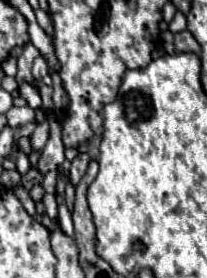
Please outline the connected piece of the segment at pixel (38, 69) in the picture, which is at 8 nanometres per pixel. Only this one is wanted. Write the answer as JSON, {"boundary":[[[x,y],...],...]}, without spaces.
{"boundary":[[[37,57],[37,59],[33,61],[33,87],[35,87],[35,89],[39,89],[41,81],[43,81],[43,77],[45,77],[47,73],[49,73],[49,69],[47,69],[45,59],[43,59],[43,57]]]}

